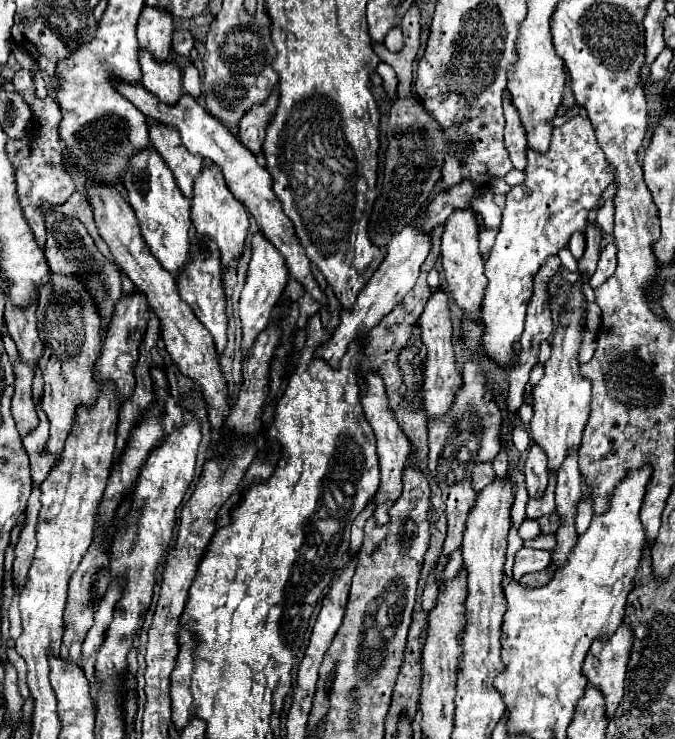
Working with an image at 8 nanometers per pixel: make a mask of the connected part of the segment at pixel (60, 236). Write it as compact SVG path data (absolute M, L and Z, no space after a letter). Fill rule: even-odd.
M40 206L40 212L44 214L44 220L46 220L46 248L44 248L44 252L46 252L50 270L56 274L62 274L62 276L78 276L94 300L94 306L102 320L102 326L108 328L112 322L112 316L114 316L114 308L116 308L118 300L122 298L122 292L120 292L122 278L120 278L118 266L112 260L108 260L106 256L102 256L102 252L96 248L92 236L88 234L88 230L84 228L84 224L78 218L66 216L56 210L44 212L42 206Z

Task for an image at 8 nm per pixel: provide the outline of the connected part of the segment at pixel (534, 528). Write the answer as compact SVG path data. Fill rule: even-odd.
M524 520L522 524L520 524L520 528L518 528L518 536L522 538L522 540L532 540L532 538L536 538L540 534L540 526L538 526L538 522L536 520Z

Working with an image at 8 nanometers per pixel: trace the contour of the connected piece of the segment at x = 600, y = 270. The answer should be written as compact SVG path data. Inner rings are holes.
M608 244L602 254L600 254L600 262L598 262L598 268L594 272L594 276L588 280L588 284L592 288L598 288L600 284L606 282L608 276L612 276L616 270L616 246L614 244Z

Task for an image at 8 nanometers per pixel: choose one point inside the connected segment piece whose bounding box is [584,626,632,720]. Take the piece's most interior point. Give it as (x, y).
(605, 666)

